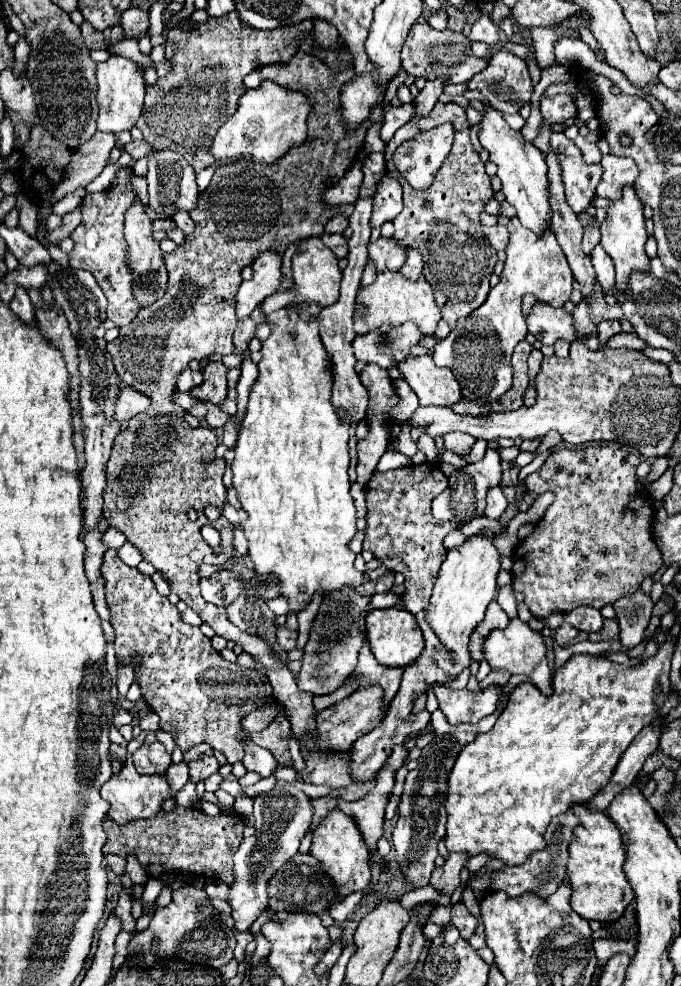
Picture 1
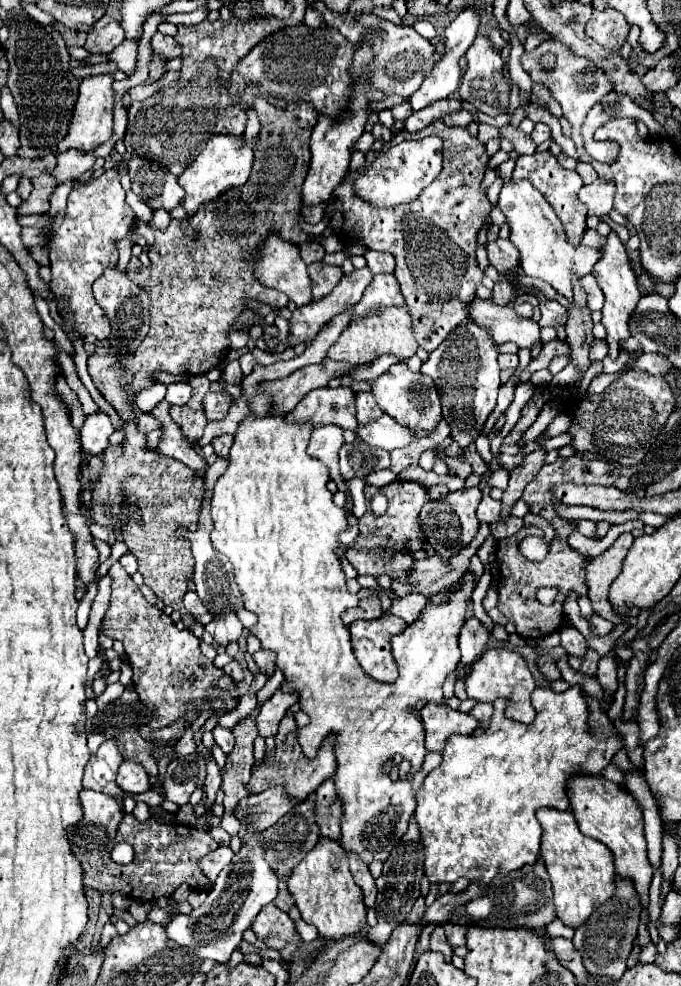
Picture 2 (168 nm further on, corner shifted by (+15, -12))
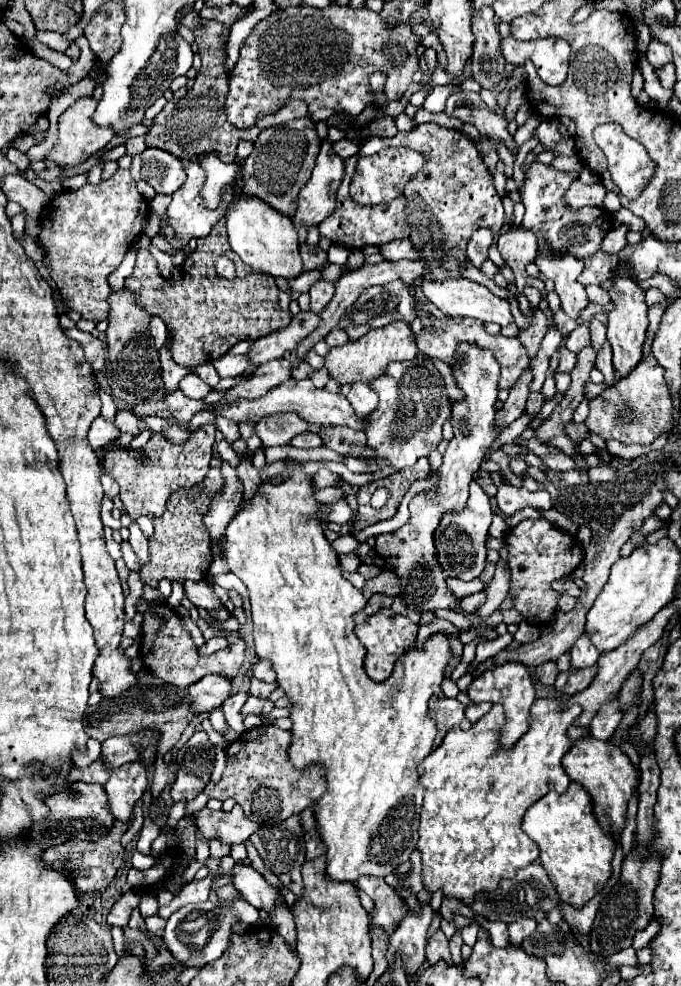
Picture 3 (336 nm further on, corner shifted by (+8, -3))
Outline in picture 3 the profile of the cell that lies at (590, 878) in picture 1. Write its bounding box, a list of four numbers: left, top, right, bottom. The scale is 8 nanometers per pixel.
[521,781,615,909]

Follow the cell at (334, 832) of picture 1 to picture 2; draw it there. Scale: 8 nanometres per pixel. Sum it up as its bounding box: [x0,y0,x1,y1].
[288,838,366,940]

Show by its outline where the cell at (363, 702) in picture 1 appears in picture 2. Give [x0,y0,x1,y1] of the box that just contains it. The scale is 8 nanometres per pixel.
[250,712,336,800]

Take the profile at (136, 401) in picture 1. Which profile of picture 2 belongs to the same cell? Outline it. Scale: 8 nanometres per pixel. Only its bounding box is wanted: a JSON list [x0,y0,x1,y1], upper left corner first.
[82,412,116,454]

